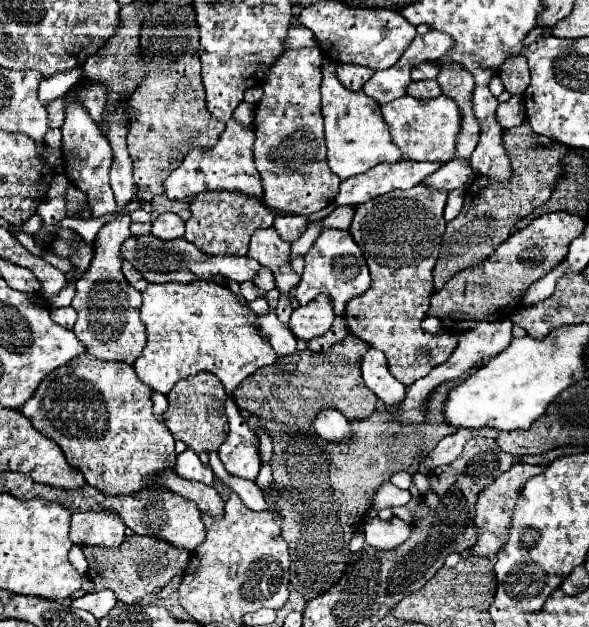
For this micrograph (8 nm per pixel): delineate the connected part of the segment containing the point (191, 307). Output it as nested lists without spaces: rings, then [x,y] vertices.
[[[214,282],[148,284],[142,292],[140,316],[146,324],[148,344],[136,360],[134,370],[142,382],[164,396],[178,380],[204,370],[218,376],[226,394],[230,394],[246,376],[278,360],[270,344],[262,340],[258,328],[252,324],[256,314],[250,306],[240,304],[230,288]]]

